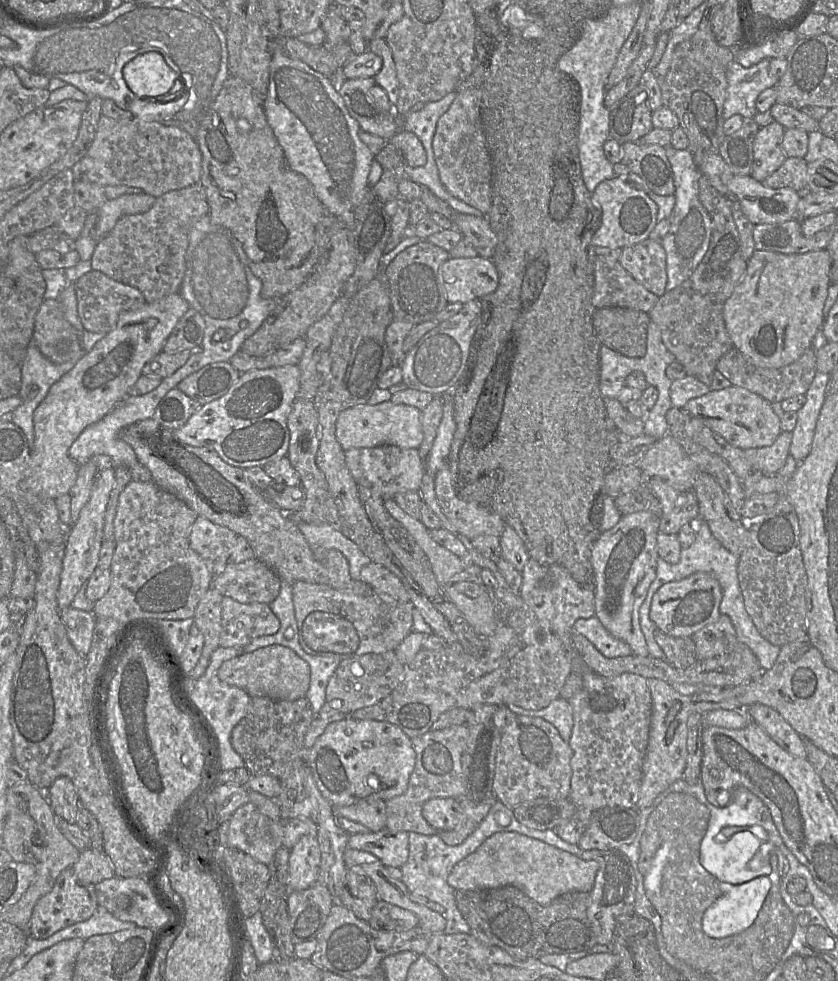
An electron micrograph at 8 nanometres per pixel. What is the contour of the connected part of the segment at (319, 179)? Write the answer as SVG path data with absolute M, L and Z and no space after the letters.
M283 50L272 51L269 87L263 106L288 167L308 179L329 214L351 213L364 197L375 156L359 138L361 128L344 104L337 78L315 71Z

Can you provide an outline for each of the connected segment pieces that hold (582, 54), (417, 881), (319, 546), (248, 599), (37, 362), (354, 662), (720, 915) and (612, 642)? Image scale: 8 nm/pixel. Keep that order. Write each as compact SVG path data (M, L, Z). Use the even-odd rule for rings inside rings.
M641 2L625 6L613 6L598 18L585 20L581 34L565 54L557 61L557 68L568 75L580 88L578 151L580 168L585 187L593 192L603 180L616 176L611 163L604 154L604 143L610 138L610 112L604 105L608 76L618 54L629 37L641 11Z
M500 800L495 801L479 826L461 844L446 844L442 840L440 833L424 835L417 832L409 832L409 856L406 863L401 867L402 881L411 893L425 896L429 900L437 902L445 908L445 912L443 914L446 919L446 927L443 931L444 934L470 934L470 927L456 905L456 890L448 883L448 876L450 872L459 861L475 852L487 838L494 833L501 831L514 831L532 838L539 839L561 850L577 855L578 857L580 857L584 851L579 847L578 844L571 844L561 839L557 835L555 829L537 830L523 825L515 817L513 809L507 807ZM497 811L505 812L510 816L510 823L507 826L501 826L498 824L495 818L495 813Z
M298 521L297 527L308 542L316 560L322 560L329 550L340 551L347 559L349 573L354 580L360 580L361 569L371 562L352 540L347 538L338 527L328 523L309 524Z
M253 557L240 563L228 562L225 570L214 576L212 587L223 596L228 596L240 603L266 603L270 604L277 598L281 589L280 577L261 560Z
M34 343L28 346L21 366L22 384L18 394L21 405L9 415L9 419L24 432L29 452L35 438L34 411L45 399L51 386L72 370L77 362L54 363L43 356Z
M395 651L367 653L342 659L329 678L325 703L315 716L327 718L339 713L351 714L380 702L400 684L403 670L404 665L397 659Z
M760 876L743 884L725 884L725 892L703 915L702 928L705 934L712 938L723 938L745 930L756 920L770 888L768 876Z
M596 615L588 619L578 619L573 626L573 633L585 636L607 658L633 654L631 647L625 641L614 637Z

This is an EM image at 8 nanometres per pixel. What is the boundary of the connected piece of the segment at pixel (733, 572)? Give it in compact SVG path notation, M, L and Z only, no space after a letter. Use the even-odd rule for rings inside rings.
M697 520L695 523L695 541L691 546L682 549L678 563L670 564L660 557L658 558L657 576L651 583L647 597L640 607L640 624L648 645L649 656L666 660L663 650L655 640L655 631L657 630L657 626L650 617L651 604L654 594L661 586L668 582L679 581L691 576L694 573L704 572L713 575L721 585L723 597L720 604L720 613L730 617L736 631L738 642L747 646L756 655L763 670L771 669L778 658L781 647L771 644L762 637L753 620L746 611L738 577L738 562L740 556L737 556L727 550L713 536L706 522Z

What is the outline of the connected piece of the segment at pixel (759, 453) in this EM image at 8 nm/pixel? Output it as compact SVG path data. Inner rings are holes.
M782 431L770 446L745 449L744 453L755 472L776 474L790 454L792 432Z

